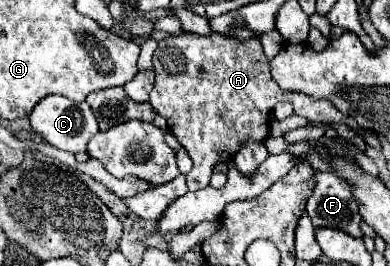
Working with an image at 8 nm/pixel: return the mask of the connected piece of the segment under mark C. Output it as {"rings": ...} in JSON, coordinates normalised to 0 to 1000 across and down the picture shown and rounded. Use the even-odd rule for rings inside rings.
{"rings":[[[123,357],[108,380],[97,380],[97,395],[72,432],[72,447],[77,447],[77,477],[87,500],[97,500],[133,553],[174,568],[174,575],[221,568],[226,523],[251,500],[251,462],[246,462],[246,440],[241,440],[236,410],[226,402],[226,387],[215,387],[215,380],[190,387],[159,357]]]}

